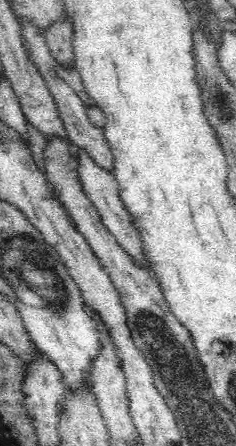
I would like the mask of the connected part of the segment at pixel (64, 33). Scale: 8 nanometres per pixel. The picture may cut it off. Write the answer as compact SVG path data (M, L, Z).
M70 19L52 24L45 31L45 42L54 60L65 69L74 64L73 40L74 28Z

